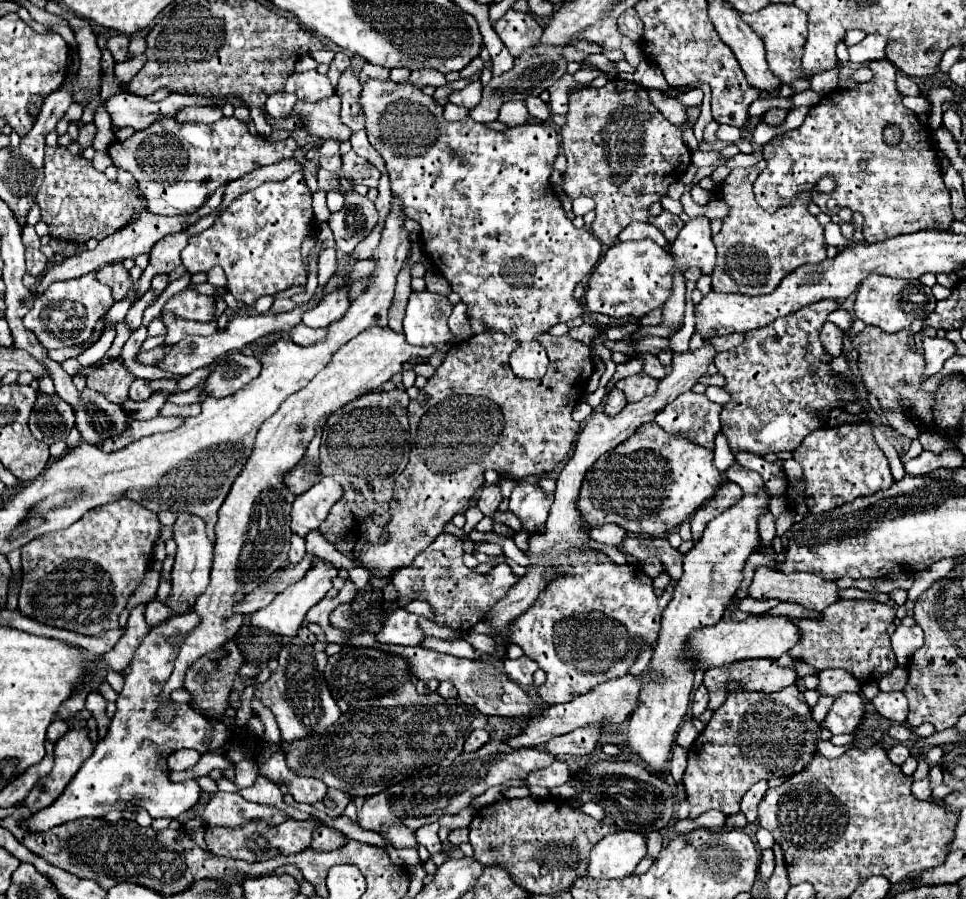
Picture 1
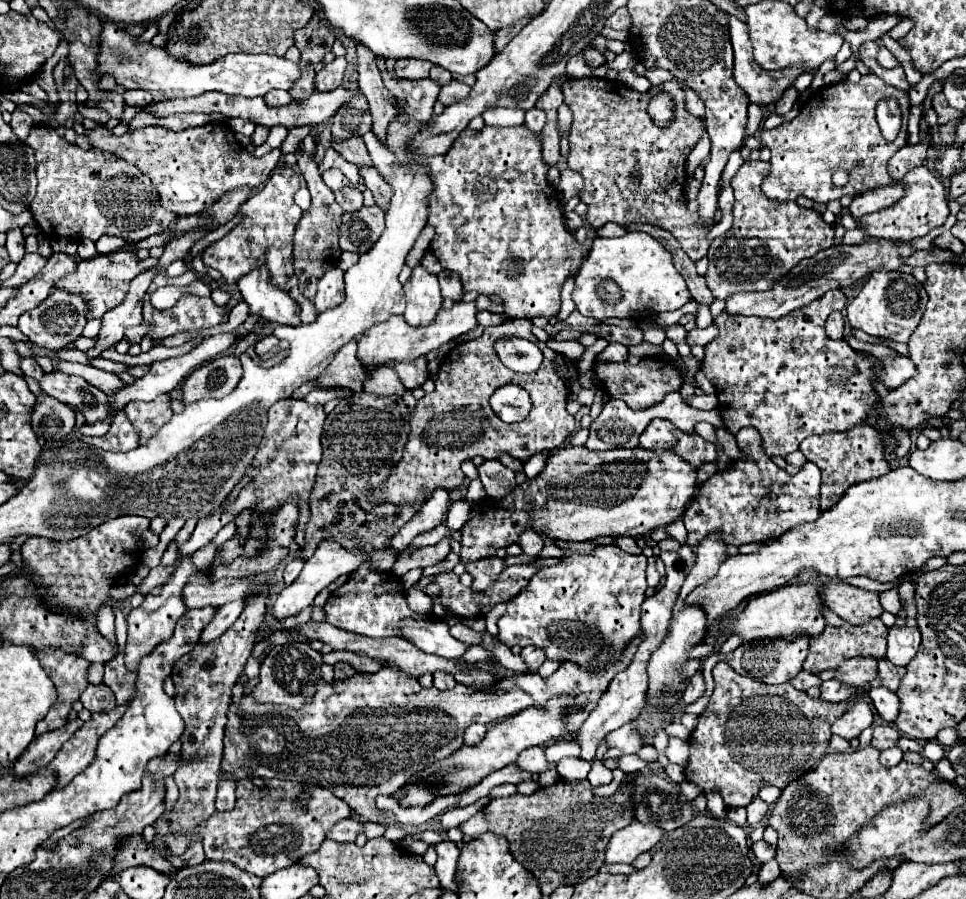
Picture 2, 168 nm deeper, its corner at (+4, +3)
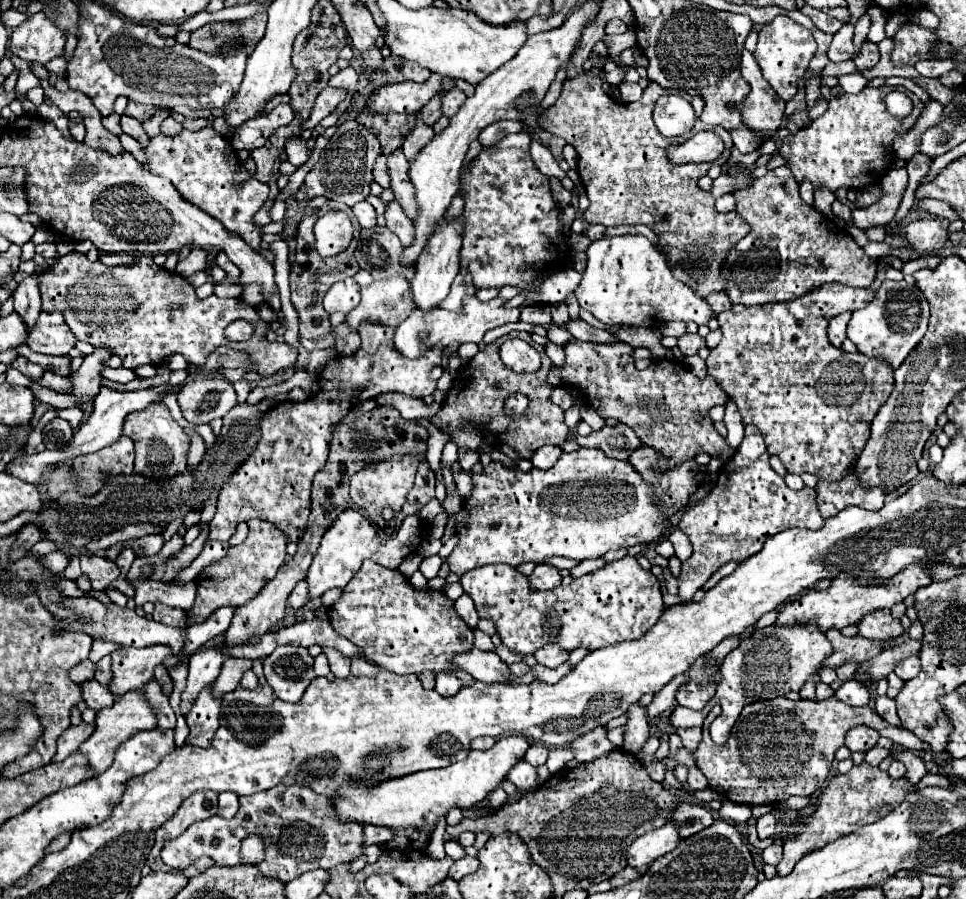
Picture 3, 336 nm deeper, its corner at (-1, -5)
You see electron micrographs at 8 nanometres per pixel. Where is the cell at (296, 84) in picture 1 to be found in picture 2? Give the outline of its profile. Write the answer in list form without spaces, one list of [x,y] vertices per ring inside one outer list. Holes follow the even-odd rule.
[[[103,23],[99,69],[101,75],[111,73],[117,79],[117,83],[123,85],[125,89],[161,91],[167,97],[195,97],[205,91],[221,91],[227,95],[243,95],[243,97],[263,97],[271,89],[291,89],[293,83],[301,77],[299,63],[291,63],[275,55],[235,53],[235,55],[225,55],[223,59],[211,65],[193,67],[191,63],[167,55],[165,49],[153,49],[149,43],[137,43],[137,41],[133,43],[133,41],[135,37],[125,33],[121,27],[113,23]]]

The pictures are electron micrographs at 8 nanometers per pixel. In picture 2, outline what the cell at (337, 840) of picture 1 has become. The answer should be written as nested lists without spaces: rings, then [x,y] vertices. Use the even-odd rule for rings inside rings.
[[[353,817],[349,819],[341,819],[341,823],[335,823],[327,835],[327,839],[333,839],[333,841],[355,841],[357,833],[361,831],[361,823]]]

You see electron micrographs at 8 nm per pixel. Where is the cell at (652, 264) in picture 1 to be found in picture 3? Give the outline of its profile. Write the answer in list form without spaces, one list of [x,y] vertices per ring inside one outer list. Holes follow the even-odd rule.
[[[624,235],[592,241],[588,247],[588,265],[576,287],[576,299],[606,325],[632,325],[658,329],[670,321],[694,321],[706,325],[718,315],[696,297],[684,283],[676,281],[662,253],[644,235]]]

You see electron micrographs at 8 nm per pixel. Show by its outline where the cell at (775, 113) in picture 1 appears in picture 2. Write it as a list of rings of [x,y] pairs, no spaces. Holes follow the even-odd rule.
[[[789,87],[789,89],[785,91],[785,95],[783,95],[783,97],[781,97],[781,99],[775,103],[773,113],[777,113],[777,115],[785,115],[785,113],[789,113],[789,111],[793,109],[795,101],[797,101],[797,89]]]

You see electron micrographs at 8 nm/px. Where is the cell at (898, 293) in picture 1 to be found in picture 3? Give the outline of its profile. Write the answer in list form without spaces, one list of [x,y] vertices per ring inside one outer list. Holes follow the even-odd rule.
[[[884,281],[872,303],[852,313],[848,323],[848,339],[862,355],[882,359],[892,369],[898,369],[908,353],[918,345],[928,327],[928,301],[916,285],[906,281]]]

